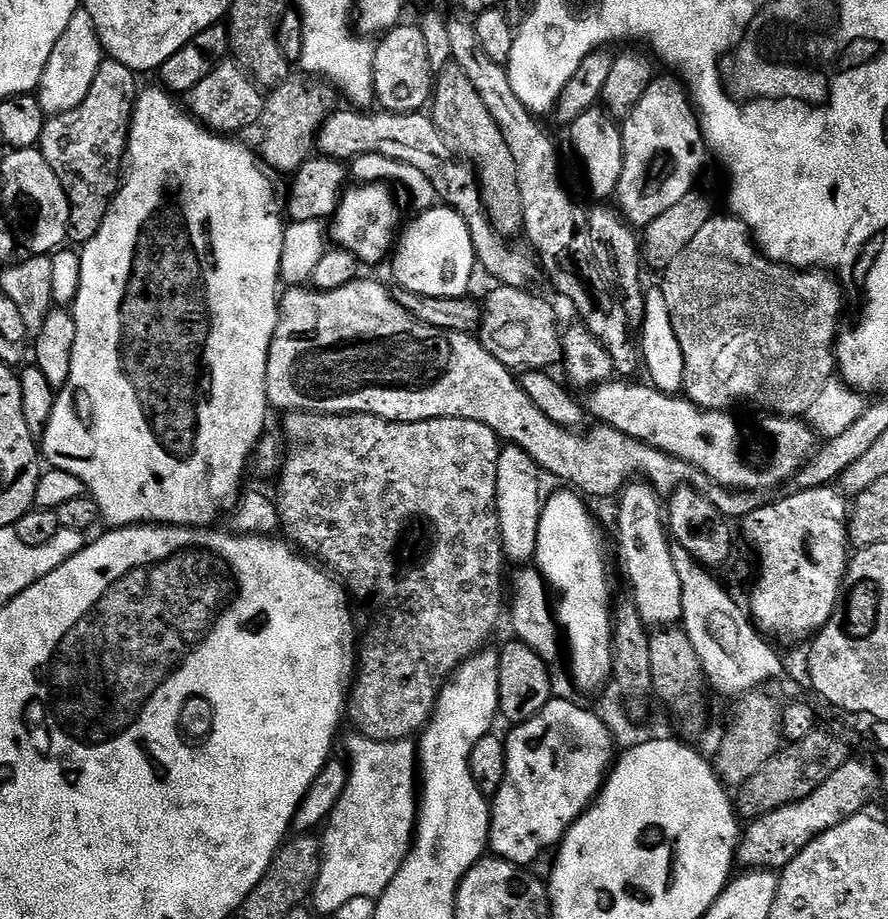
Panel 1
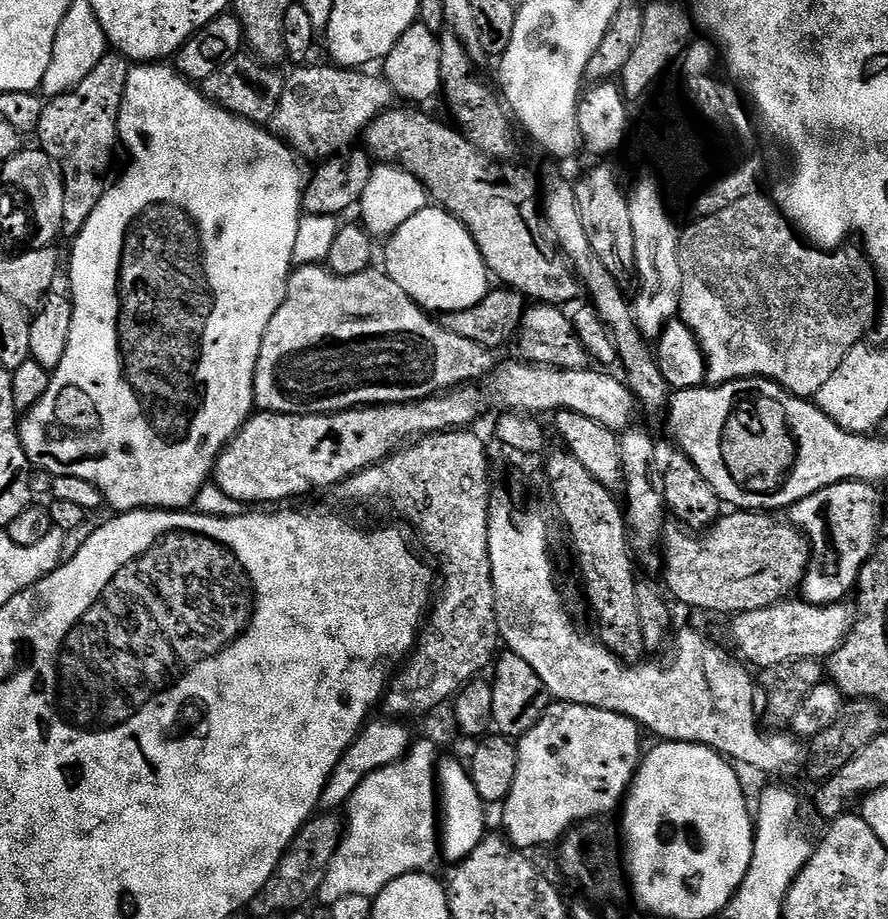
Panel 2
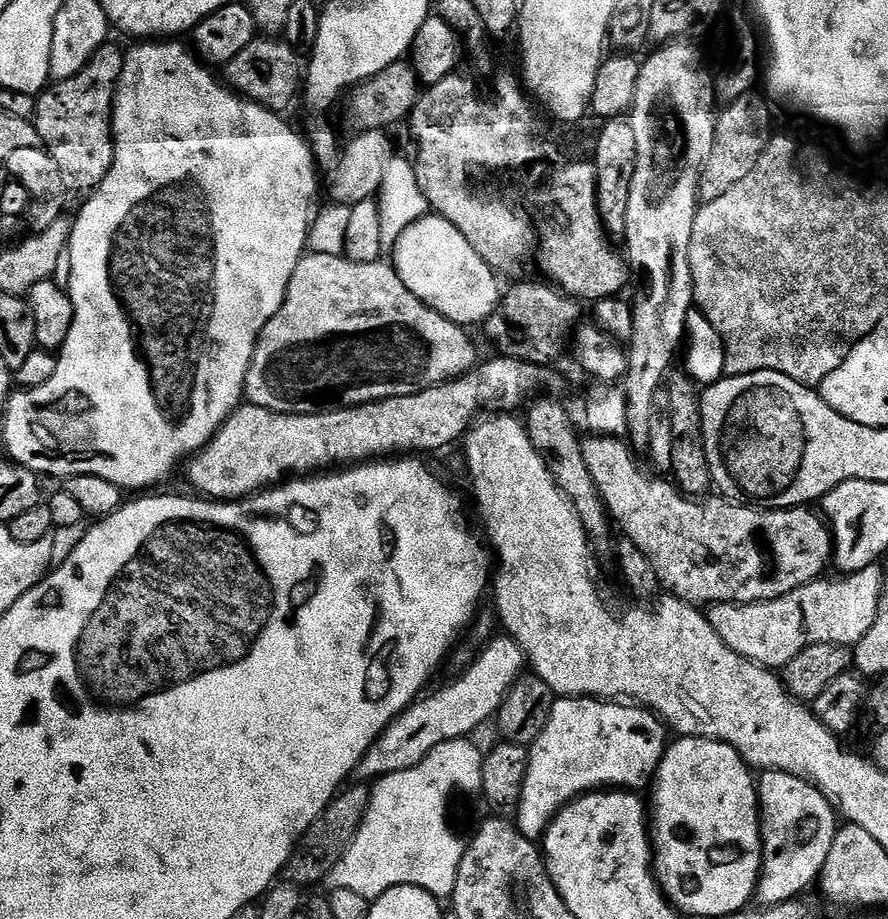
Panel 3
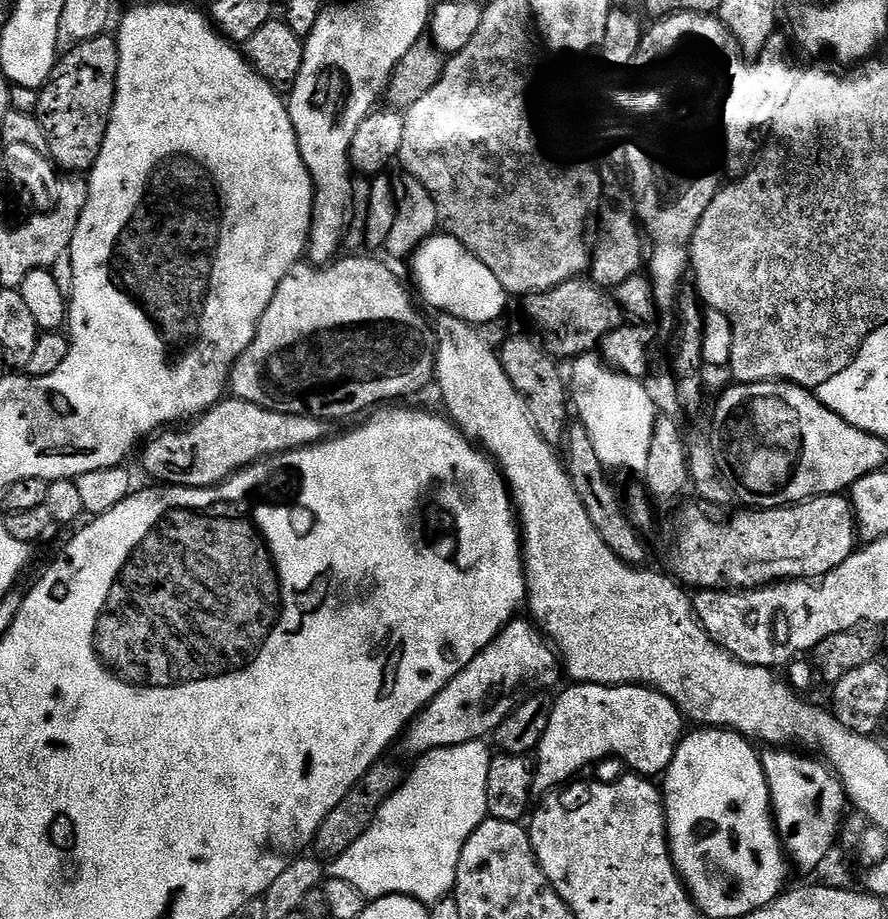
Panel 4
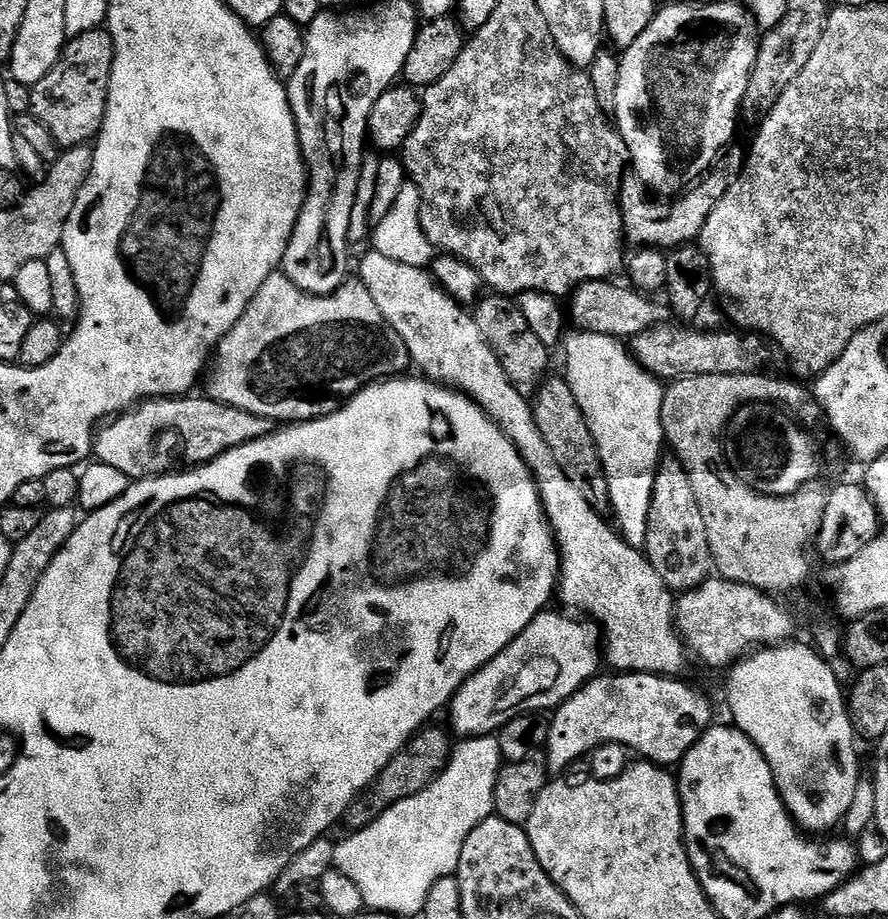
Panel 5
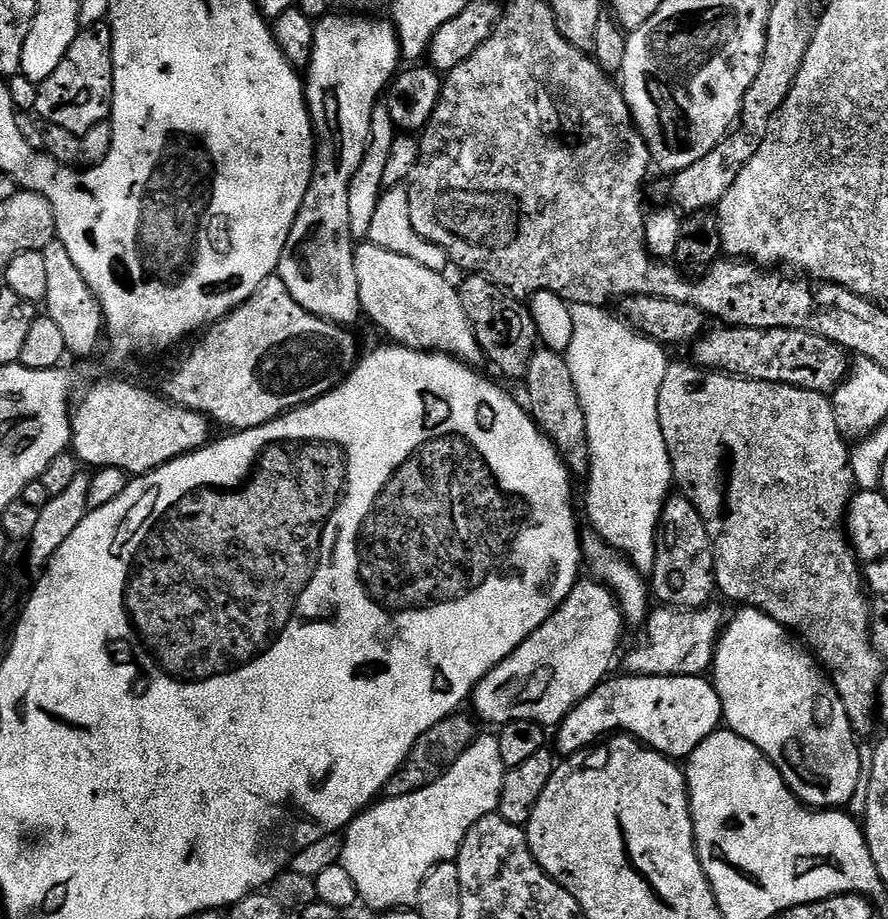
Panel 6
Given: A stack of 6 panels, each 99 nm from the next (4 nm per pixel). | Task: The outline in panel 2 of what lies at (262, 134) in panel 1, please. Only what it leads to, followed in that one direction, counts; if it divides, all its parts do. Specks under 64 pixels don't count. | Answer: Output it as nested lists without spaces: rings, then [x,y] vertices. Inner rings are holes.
[[[317,62],[309,63],[307,66],[296,66],[291,70],[292,73],[287,73],[286,79],[284,81],[284,90],[282,92],[282,102],[278,102],[278,110],[274,110],[270,121],[270,128],[275,135],[279,136],[293,152],[296,153],[297,157],[303,158],[305,161],[316,160],[315,162],[323,162],[330,156],[337,155],[345,150],[351,149],[352,144],[361,139],[362,133],[368,124],[375,116],[382,115],[383,112],[387,112],[389,108],[393,107],[394,104],[394,93],[392,87],[389,86],[387,80],[384,79],[383,75],[376,74],[376,76],[371,76],[368,70],[357,70],[355,68],[346,68],[343,66],[331,66],[332,68],[323,68],[322,65],[316,64]]]

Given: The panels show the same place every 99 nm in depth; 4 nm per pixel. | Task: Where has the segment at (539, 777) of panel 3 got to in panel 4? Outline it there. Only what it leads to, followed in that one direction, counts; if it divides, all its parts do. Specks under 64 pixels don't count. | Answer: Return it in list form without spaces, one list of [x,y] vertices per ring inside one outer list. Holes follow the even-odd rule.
[[[573,683],[568,687],[572,688],[566,689],[560,697],[555,697],[546,734],[542,734],[540,746],[534,753],[534,788],[537,793],[548,794],[567,785],[573,778],[579,777],[576,775],[583,768],[588,768],[607,756],[625,760],[632,767],[629,769],[637,776],[656,778],[667,772],[676,747],[680,745],[686,732],[685,718],[673,700],[642,684]]]

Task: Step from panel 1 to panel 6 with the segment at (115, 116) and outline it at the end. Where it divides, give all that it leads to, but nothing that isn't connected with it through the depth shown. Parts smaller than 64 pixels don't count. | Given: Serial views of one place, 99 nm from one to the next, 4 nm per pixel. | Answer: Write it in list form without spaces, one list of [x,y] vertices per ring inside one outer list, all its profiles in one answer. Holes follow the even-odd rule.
[[[101,22],[81,30],[70,50],[66,50],[66,58],[58,62],[58,70],[38,85],[34,112],[44,124],[62,126],[62,130],[70,130],[70,134],[81,137],[90,126],[103,124],[111,117],[113,90],[112,30]]]

